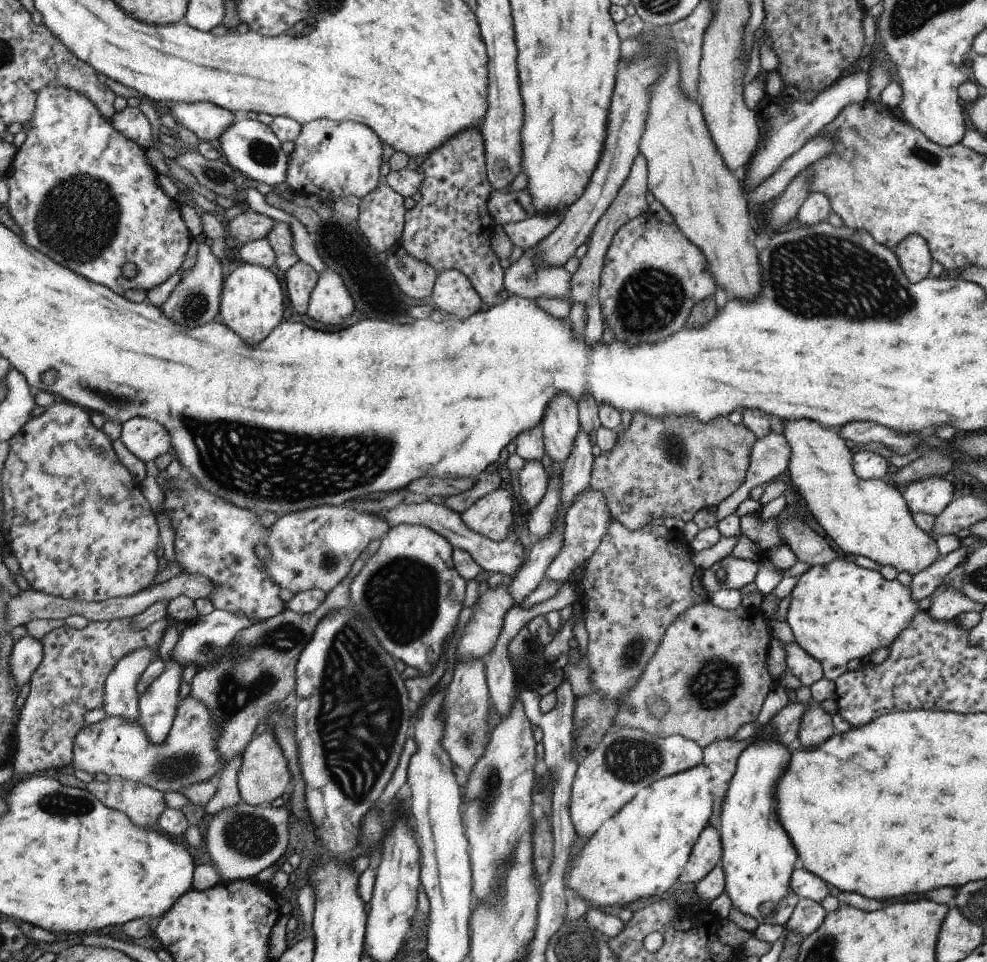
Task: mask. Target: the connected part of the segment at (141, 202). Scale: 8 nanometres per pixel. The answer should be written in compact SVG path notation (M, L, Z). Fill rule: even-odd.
M49 85L39 93L36 102L35 116L31 122L24 127L27 134L26 142L17 150L11 167L9 168L4 181L7 182L9 188L9 199L5 206L10 212L10 216L14 218L14 222L22 228L24 232L24 240L28 240L28 244L32 244L32 248L40 248L40 252L48 252L48 256L52 256L52 260L60 260L60 264L64 264L66 268L72 268L74 272L78 272L80 276L87 278L89 281L99 285L107 286L124 294L130 288L144 290L144 292L152 291L159 287L162 283L166 283L174 272L180 270L184 256L190 248L190 230L186 228L182 216L180 216L181 208L176 206L174 199L171 199L156 182L158 174L154 174L153 166L146 160L146 154L140 150L140 147L133 141L128 140L121 132L118 132L108 118L95 107L95 103L88 100L88 97L74 92L72 89ZM126 264L134 264L136 266L136 274L132 278L127 278L122 274L122 267Z

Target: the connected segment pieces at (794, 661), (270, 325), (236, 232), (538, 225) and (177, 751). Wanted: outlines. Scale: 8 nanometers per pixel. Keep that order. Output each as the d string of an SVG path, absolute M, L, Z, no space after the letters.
M795 641L783 644L786 651L788 667L801 680L803 686L811 687L816 681L824 678L823 666L812 655Z
M239 262L236 270L225 278L221 292L220 318L246 344L262 342L280 322L284 321L284 294L276 276L258 265Z
M248 211L224 222L227 233L234 239L236 248L240 248L244 243L266 239L275 226L273 218L255 211Z
M562 212L550 216L536 215L523 221L505 223L502 226L513 245L524 250L537 246L562 221Z
M189 694L179 701L178 714L175 716L168 734L160 744L149 741L144 727L138 722L138 718L128 720L118 715L106 714L103 720L90 726L84 726L83 730L75 736L72 765L78 771L84 772L85 777L91 777L96 772L104 772L110 777L118 777L125 781L152 787L162 794L182 793L194 787L195 784L215 781L219 778L227 765L227 762L221 757L221 752L218 749L215 750L222 736L223 730L220 727L215 727L215 720L208 705Z

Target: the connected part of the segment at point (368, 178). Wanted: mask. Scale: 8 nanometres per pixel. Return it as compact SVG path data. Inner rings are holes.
M313 120L301 125L295 149L289 154L286 184L296 194L317 194L323 202L370 195L380 182L382 142L368 125L356 121Z

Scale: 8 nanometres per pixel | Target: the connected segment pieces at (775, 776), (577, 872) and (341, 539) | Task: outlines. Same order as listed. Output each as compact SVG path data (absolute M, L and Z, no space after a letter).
M772 719L762 727L757 724L757 728L757 734L750 739L749 745L738 758L736 774L730 782L726 798L722 801L722 812L720 812L722 820L719 821L718 826L724 844L724 856L721 860L726 875L725 893L728 893L731 898L732 906L736 906L740 912L756 918L759 924L781 924L784 926L794 914L801 899L791 887L791 876L795 872L794 866L796 866L798 854L796 854L796 848L794 848L788 832L784 830L784 826L778 820L774 792L776 792L778 780L788 772L792 752L788 750L788 746L784 746L780 742L780 738L775 733Z
M704 762L690 770L660 778L642 788L633 798L632 804L620 812L620 816L613 816L603 822L584 846L582 854L574 860L572 868L568 864L564 884L569 896L580 896L587 902L588 908L603 910L610 906L613 908L611 913L617 915L630 902L654 894L664 894L683 874L693 848L696 848L697 839L710 826L714 802L711 770Z
M320 505L288 513L270 528L271 534L264 546L272 551L274 561L263 562L269 570L269 576L272 575L281 587L297 593L320 589L328 594L347 578L357 559L365 552L368 543L375 538L381 539L389 531L390 526L380 517L359 511L352 506Z

